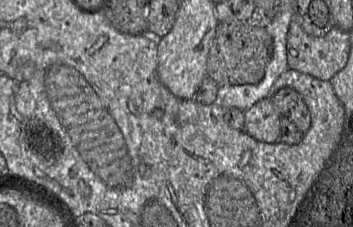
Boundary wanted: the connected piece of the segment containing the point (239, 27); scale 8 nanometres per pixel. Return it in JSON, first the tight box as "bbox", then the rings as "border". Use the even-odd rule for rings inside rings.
{"bbox":[206,18,273,86],"border":[[[256,18],[248,21],[224,21],[219,22],[216,27],[206,63],[206,76],[212,78],[218,86],[256,84],[264,77],[268,63],[273,52],[273,39],[267,31],[262,19]]]}

